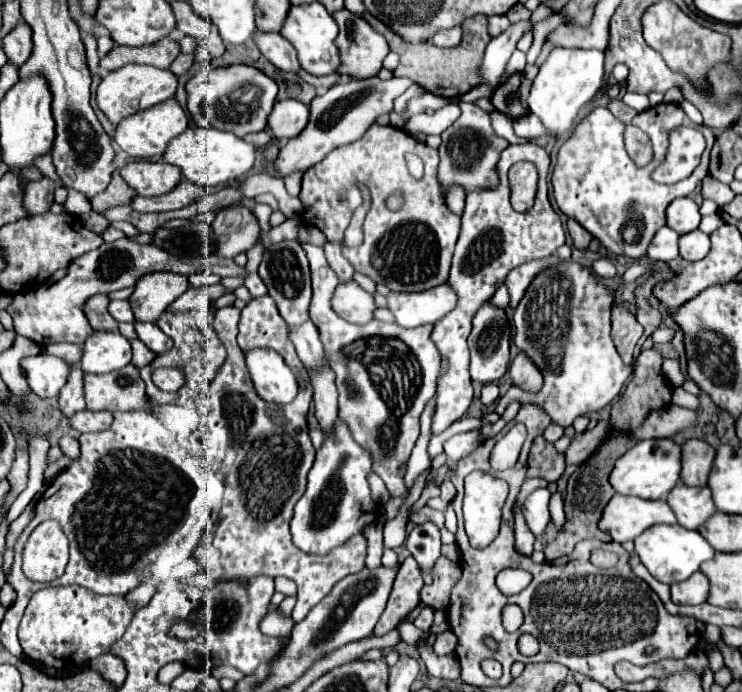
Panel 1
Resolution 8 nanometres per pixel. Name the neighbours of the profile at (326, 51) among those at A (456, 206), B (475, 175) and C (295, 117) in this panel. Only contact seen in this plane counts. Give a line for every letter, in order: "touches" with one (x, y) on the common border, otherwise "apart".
A: apart
B: apart
C: apart

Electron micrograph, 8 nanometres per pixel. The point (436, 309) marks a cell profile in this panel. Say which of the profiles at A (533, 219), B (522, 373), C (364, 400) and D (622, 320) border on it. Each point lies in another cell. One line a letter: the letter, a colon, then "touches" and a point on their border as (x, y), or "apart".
A: touches (456, 301)
B: apart
C: touches (414, 326)
D: apart

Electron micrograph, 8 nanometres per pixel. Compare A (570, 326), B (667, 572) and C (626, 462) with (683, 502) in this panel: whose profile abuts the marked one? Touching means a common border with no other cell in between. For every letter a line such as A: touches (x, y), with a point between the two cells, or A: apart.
A: apart
B: touches (685, 527)
C: touches (671, 489)

